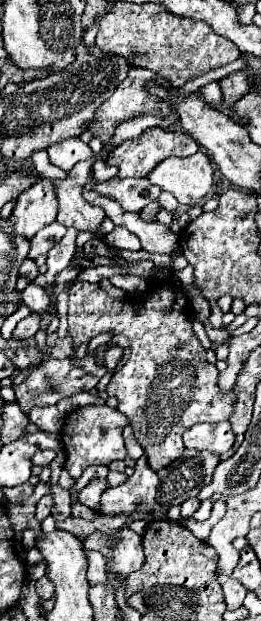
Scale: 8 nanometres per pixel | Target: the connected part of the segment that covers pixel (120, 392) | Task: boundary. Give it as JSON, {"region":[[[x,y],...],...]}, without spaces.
{"region":[[[156,280],[156,282],[168,282],[168,284],[152,284],[148,290],[140,294],[140,302],[126,300],[126,298],[112,298],[106,290],[102,290],[100,284],[90,284],[90,282],[74,282],[70,288],[70,298],[68,298],[68,332],[72,338],[74,348],[80,348],[88,340],[92,340],[98,334],[112,332],[112,334],[124,334],[130,342],[130,348],[126,350],[126,362],[112,374],[112,380],[106,388],[108,396],[116,396],[120,406],[118,410],[126,414],[130,420],[130,426],[134,428],[134,434],[144,448],[144,454],[148,458],[150,468],[156,472],[170,466],[174,460],[180,458],[182,450],[186,448],[182,442],[182,434],[186,428],[198,424],[198,422],[208,422],[208,420],[228,420],[230,414],[234,412],[236,404],[236,394],[224,394],[218,388],[218,368],[208,362],[206,350],[196,338],[192,330],[192,316],[188,310],[188,298],[178,284],[172,284],[174,280]]]}

